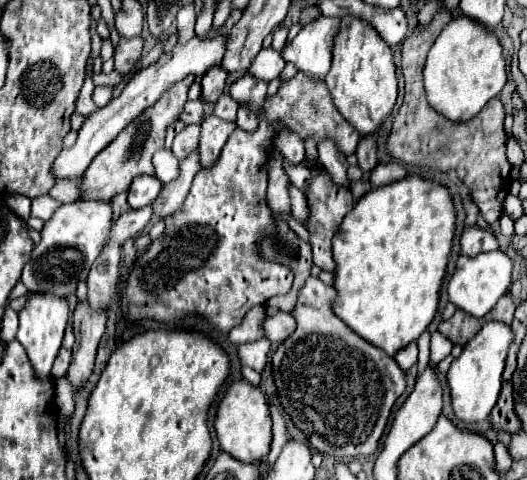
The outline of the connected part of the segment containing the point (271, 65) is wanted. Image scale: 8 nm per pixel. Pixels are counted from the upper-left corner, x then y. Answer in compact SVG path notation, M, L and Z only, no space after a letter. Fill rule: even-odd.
M262 48L250 66L250 74L260 80L270 82L284 70L284 66L286 66L286 62L282 60L282 54L278 50Z

